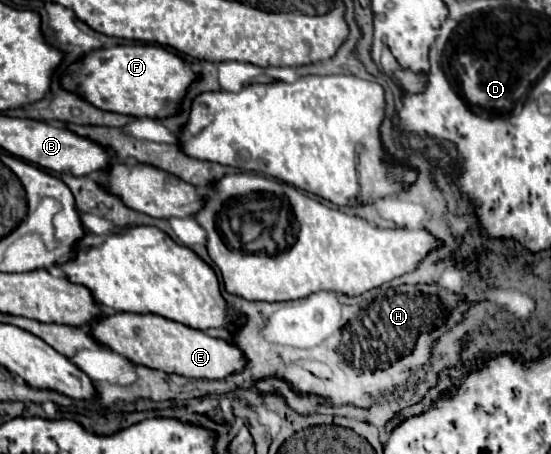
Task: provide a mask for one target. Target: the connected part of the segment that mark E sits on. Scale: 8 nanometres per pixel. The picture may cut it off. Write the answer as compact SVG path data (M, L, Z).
M136 313L104 315L90 329L90 335L98 343L132 359L138 365L160 369L166 373L178 373L190 379L224 379L228 375L244 371L248 365L248 359L238 345L226 339L210 337L198 329L164 319L160 315L136 315Z

